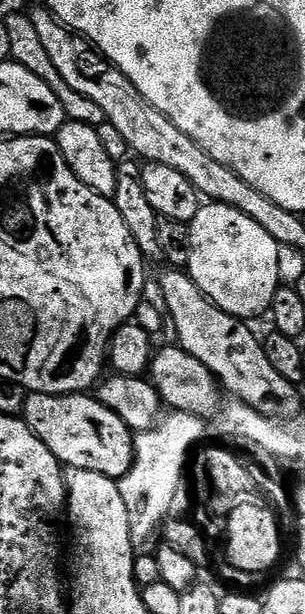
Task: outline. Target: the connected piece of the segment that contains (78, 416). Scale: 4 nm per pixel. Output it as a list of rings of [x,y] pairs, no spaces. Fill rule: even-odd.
[[[34,393],[24,404],[22,420],[50,447],[52,454],[60,460],[61,465],[68,469],[81,469],[82,471],[94,471],[98,475],[106,475],[113,479],[124,477],[132,469],[136,462],[136,443],[131,429],[122,423],[110,407],[106,407],[99,399],[84,393]]]

